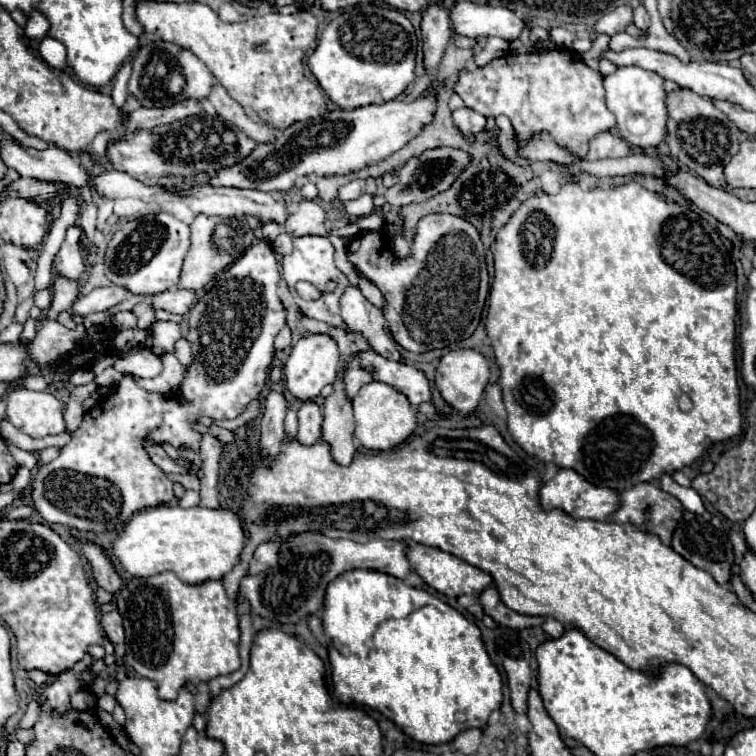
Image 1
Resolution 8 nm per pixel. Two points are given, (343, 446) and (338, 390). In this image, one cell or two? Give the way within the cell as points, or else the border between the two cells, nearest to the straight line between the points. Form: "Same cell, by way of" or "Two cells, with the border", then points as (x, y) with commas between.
Same cell, by way of (338, 430)

